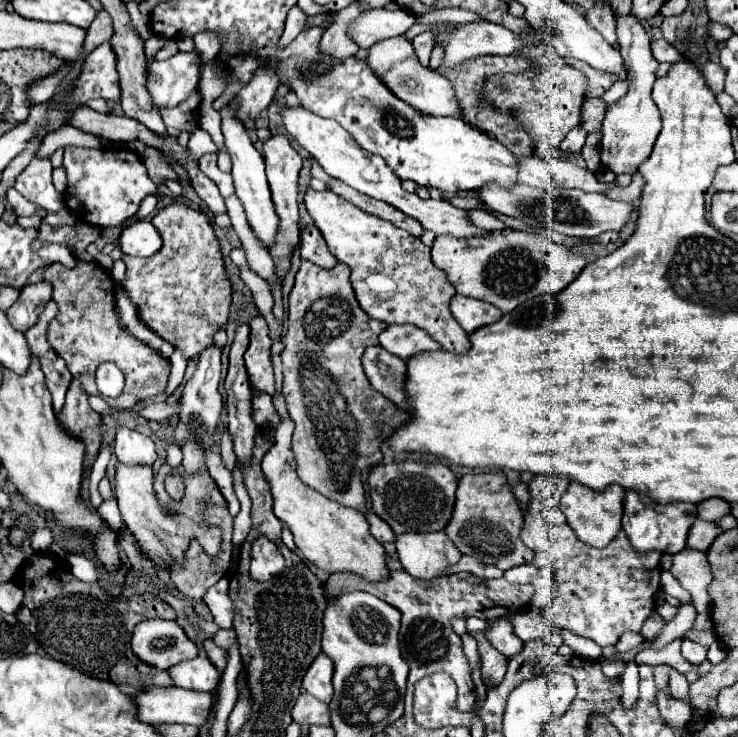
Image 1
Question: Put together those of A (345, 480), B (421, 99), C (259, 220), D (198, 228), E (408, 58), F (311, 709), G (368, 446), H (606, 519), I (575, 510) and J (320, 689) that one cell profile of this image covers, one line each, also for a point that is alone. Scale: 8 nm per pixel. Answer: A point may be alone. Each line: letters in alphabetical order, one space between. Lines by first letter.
A G
B E
C
D
F
H I
J

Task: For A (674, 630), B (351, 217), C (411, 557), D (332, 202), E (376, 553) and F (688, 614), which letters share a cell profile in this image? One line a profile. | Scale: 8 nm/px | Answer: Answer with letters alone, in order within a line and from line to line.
A F
B D
C
E

